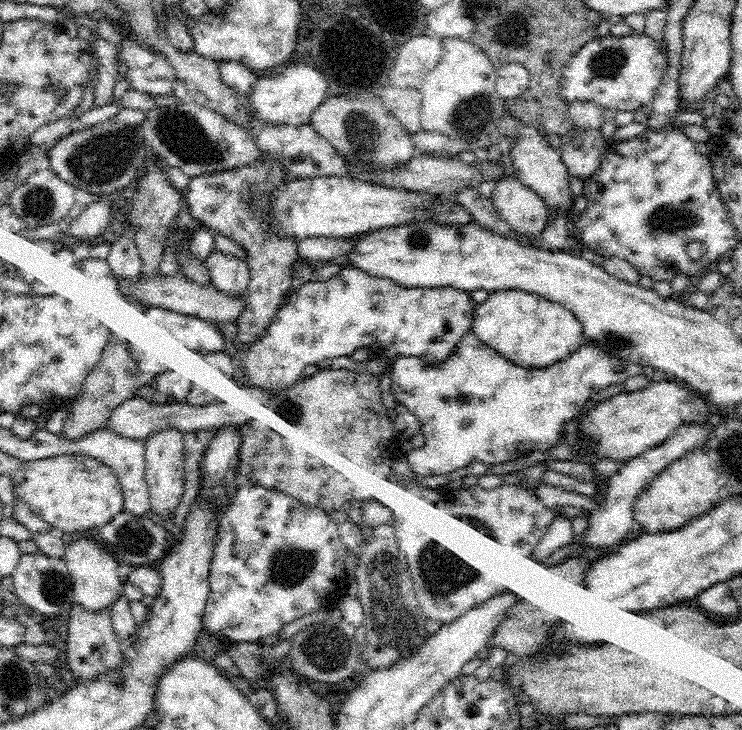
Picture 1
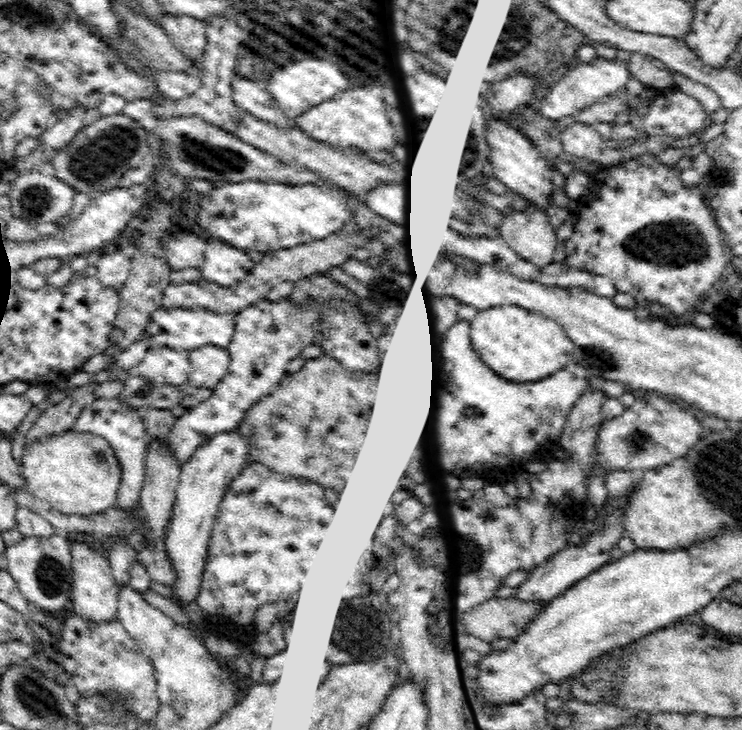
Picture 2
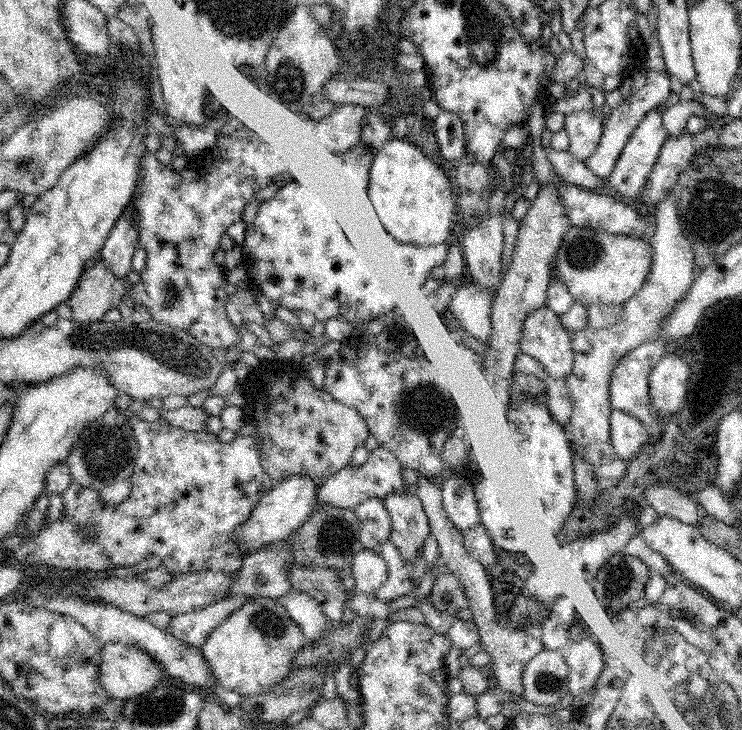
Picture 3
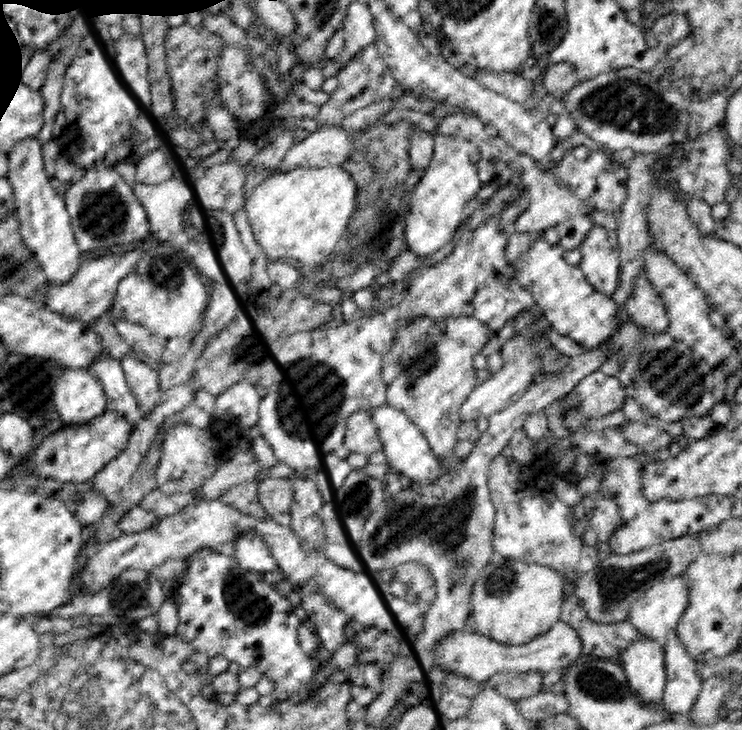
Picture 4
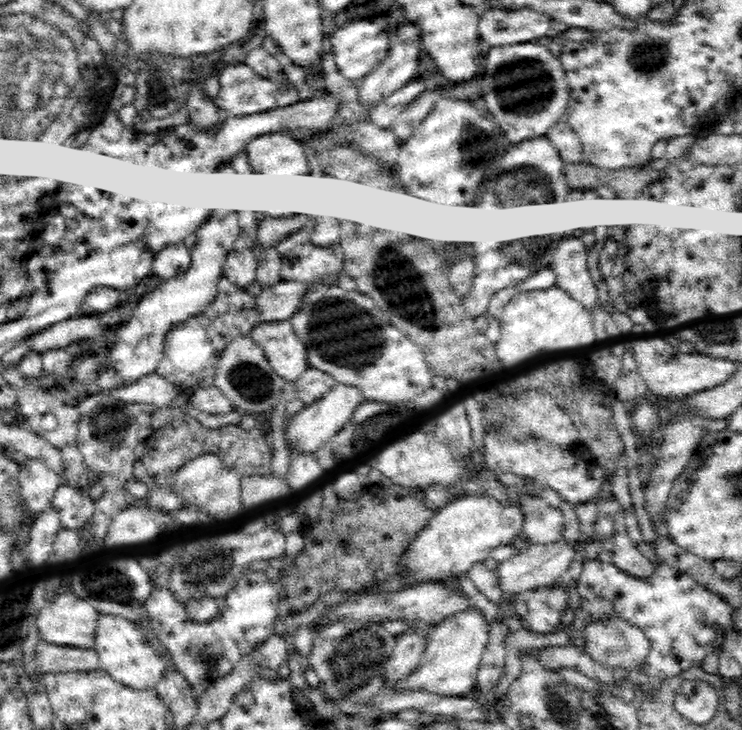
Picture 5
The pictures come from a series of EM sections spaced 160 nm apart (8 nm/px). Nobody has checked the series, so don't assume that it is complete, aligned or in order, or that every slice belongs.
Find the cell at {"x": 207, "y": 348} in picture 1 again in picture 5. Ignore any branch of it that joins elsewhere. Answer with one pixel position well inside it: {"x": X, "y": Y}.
{"x": 287, "y": 352}

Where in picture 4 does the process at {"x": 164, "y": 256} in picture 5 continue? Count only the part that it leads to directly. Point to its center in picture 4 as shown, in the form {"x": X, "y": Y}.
{"x": 254, "y": 555}

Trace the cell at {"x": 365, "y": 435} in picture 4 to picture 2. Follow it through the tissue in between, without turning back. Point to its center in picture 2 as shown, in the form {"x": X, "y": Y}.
{"x": 324, "y": 426}

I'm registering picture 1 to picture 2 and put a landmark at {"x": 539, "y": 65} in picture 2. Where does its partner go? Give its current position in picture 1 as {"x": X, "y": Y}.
{"x": 547, "y": 45}

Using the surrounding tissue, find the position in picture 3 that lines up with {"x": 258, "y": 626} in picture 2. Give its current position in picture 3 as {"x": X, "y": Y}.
{"x": 97, "y": 505}

